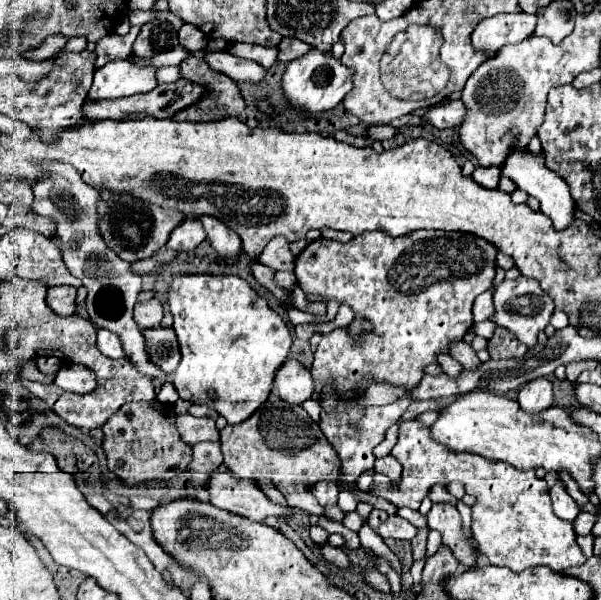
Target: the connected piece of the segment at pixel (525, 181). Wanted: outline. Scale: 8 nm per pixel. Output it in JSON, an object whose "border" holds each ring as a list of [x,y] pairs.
{"border":[[[513,146],[511,154],[507,154],[507,162],[503,162],[503,166],[501,166],[501,174],[511,178],[519,190],[525,190],[527,194],[535,196],[541,202],[541,212],[553,220],[555,230],[565,230],[567,226],[571,226],[575,222],[577,206],[569,194],[569,186],[567,186],[565,178],[555,174],[551,168],[547,168],[543,154],[533,154],[527,148]]]}

